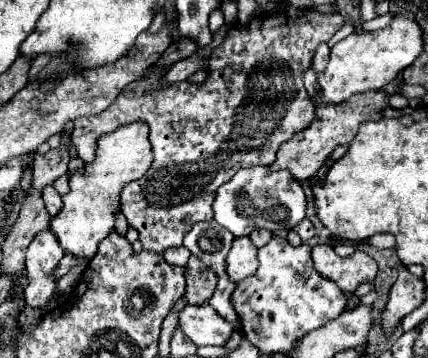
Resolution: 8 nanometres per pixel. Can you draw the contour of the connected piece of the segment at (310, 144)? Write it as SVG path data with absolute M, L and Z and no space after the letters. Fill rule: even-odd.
M379 90L379 92L363 92L363 96L353 96L351 100L347 100L347 104L315 104L315 120L303 132L295 134L291 140L281 144L277 158L269 168L271 170L289 170L297 182L313 178L337 146L349 144L355 138L359 124L363 124L367 120L383 118L381 110L387 106L387 100L389 100L389 96L383 90Z

